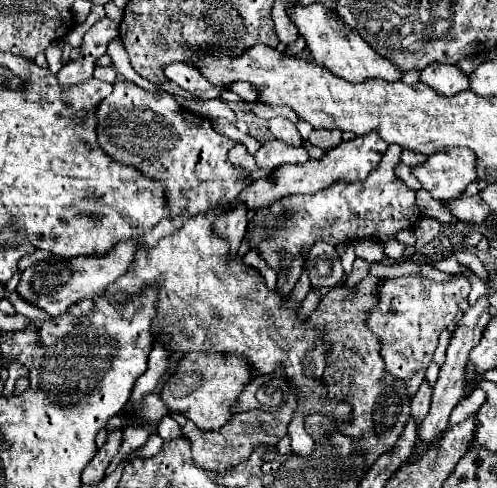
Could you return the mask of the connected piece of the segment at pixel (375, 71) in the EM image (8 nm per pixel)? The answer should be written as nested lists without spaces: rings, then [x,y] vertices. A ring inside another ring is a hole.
[[[297,3],[293,9],[289,9],[289,15],[295,21],[299,33],[305,37],[315,63],[327,67],[329,71],[343,77],[345,81],[359,83],[359,81],[367,81],[367,79],[383,79],[383,81],[401,79],[401,69],[397,65],[393,65],[389,59],[385,59],[377,51],[373,51],[357,31],[349,29],[343,21],[339,21],[337,15],[331,13],[331,9],[325,7],[323,3],[313,3],[307,7]]]

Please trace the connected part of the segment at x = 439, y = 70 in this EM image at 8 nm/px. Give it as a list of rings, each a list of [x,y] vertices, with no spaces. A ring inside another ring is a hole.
[[[429,65],[421,71],[419,77],[425,85],[431,85],[435,93],[443,97],[453,97],[465,89],[469,89],[469,77],[459,71],[455,65]]]

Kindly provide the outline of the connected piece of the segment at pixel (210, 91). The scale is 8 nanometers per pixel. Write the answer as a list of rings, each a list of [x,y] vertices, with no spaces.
[[[169,63],[163,69],[163,73],[169,81],[175,81],[181,89],[197,95],[203,101],[221,97],[221,87],[215,87],[209,81],[205,81],[205,77],[197,73],[197,67],[191,63]]]

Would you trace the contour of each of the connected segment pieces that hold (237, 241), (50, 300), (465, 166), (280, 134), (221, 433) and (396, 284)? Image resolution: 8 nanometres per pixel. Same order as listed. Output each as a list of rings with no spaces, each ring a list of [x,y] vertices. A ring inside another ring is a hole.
[[[237,203],[229,213],[213,219],[213,231],[231,243],[233,253],[237,253],[247,229],[247,209],[245,203]]]
[[[177,217],[173,221],[161,221],[149,233],[145,233],[137,239],[131,239],[131,241],[121,241],[121,243],[117,243],[117,247],[113,251],[109,251],[107,255],[101,255],[101,257],[73,257],[73,259],[47,257],[43,261],[37,261],[35,265],[27,267],[21,273],[17,293],[21,297],[25,297],[25,301],[29,301],[31,305],[37,305],[39,309],[43,309],[47,315],[59,317],[79,299],[85,299],[85,297],[93,299],[93,297],[103,295],[103,291],[107,289],[109,283],[115,283],[121,275],[127,273],[139,245],[155,245],[167,233],[175,233],[177,229],[181,229],[183,221],[185,221],[183,217]]]
[[[465,147],[443,149],[431,153],[425,165],[415,165],[411,173],[437,201],[449,201],[459,197],[477,179],[475,153]]]
[[[275,117],[275,119],[269,119],[269,131],[279,139],[279,141],[283,141],[283,143],[287,143],[287,145],[301,145],[303,143],[303,139],[301,139],[301,135],[299,135],[299,131],[297,131],[297,127],[289,121],[289,119],[285,119],[285,117]]]
[[[289,384],[287,387],[288,404],[277,413],[263,413],[263,411],[239,413],[239,415],[233,415],[219,431],[201,431],[189,421],[183,427],[183,435],[191,441],[191,453],[193,453],[195,465],[205,471],[225,471],[225,469],[239,465],[241,461],[247,461],[251,457],[253,449],[257,449],[257,445],[275,445],[281,437],[285,437],[287,425],[297,407],[294,389]],[[289,389],[293,391],[293,403],[289,403]]]
[[[409,275],[399,279],[385,279],[379,289],[379,305],[367,317],[369,329],[381,341],[381,357],[385,369],[405,379],[409,395],[415,395],[423,383],[425,371],[433,361],[439,333],[453,323],[459,313],[461,301],[469,295],[471,283],[463,275],[453,275],[449,281],[429,281],[421,275]]]

